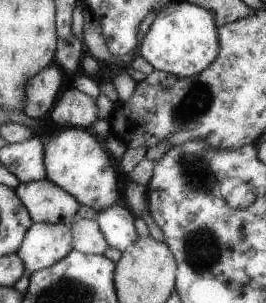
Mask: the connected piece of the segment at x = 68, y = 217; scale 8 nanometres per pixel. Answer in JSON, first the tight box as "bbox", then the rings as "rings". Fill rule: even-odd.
{"bbox":[16,178,82,225],"rings":[[[48,178],[21,183],[16,193],[29,209],[35,223],[72,225],[73,216],[82,205],[77,197]]]}

